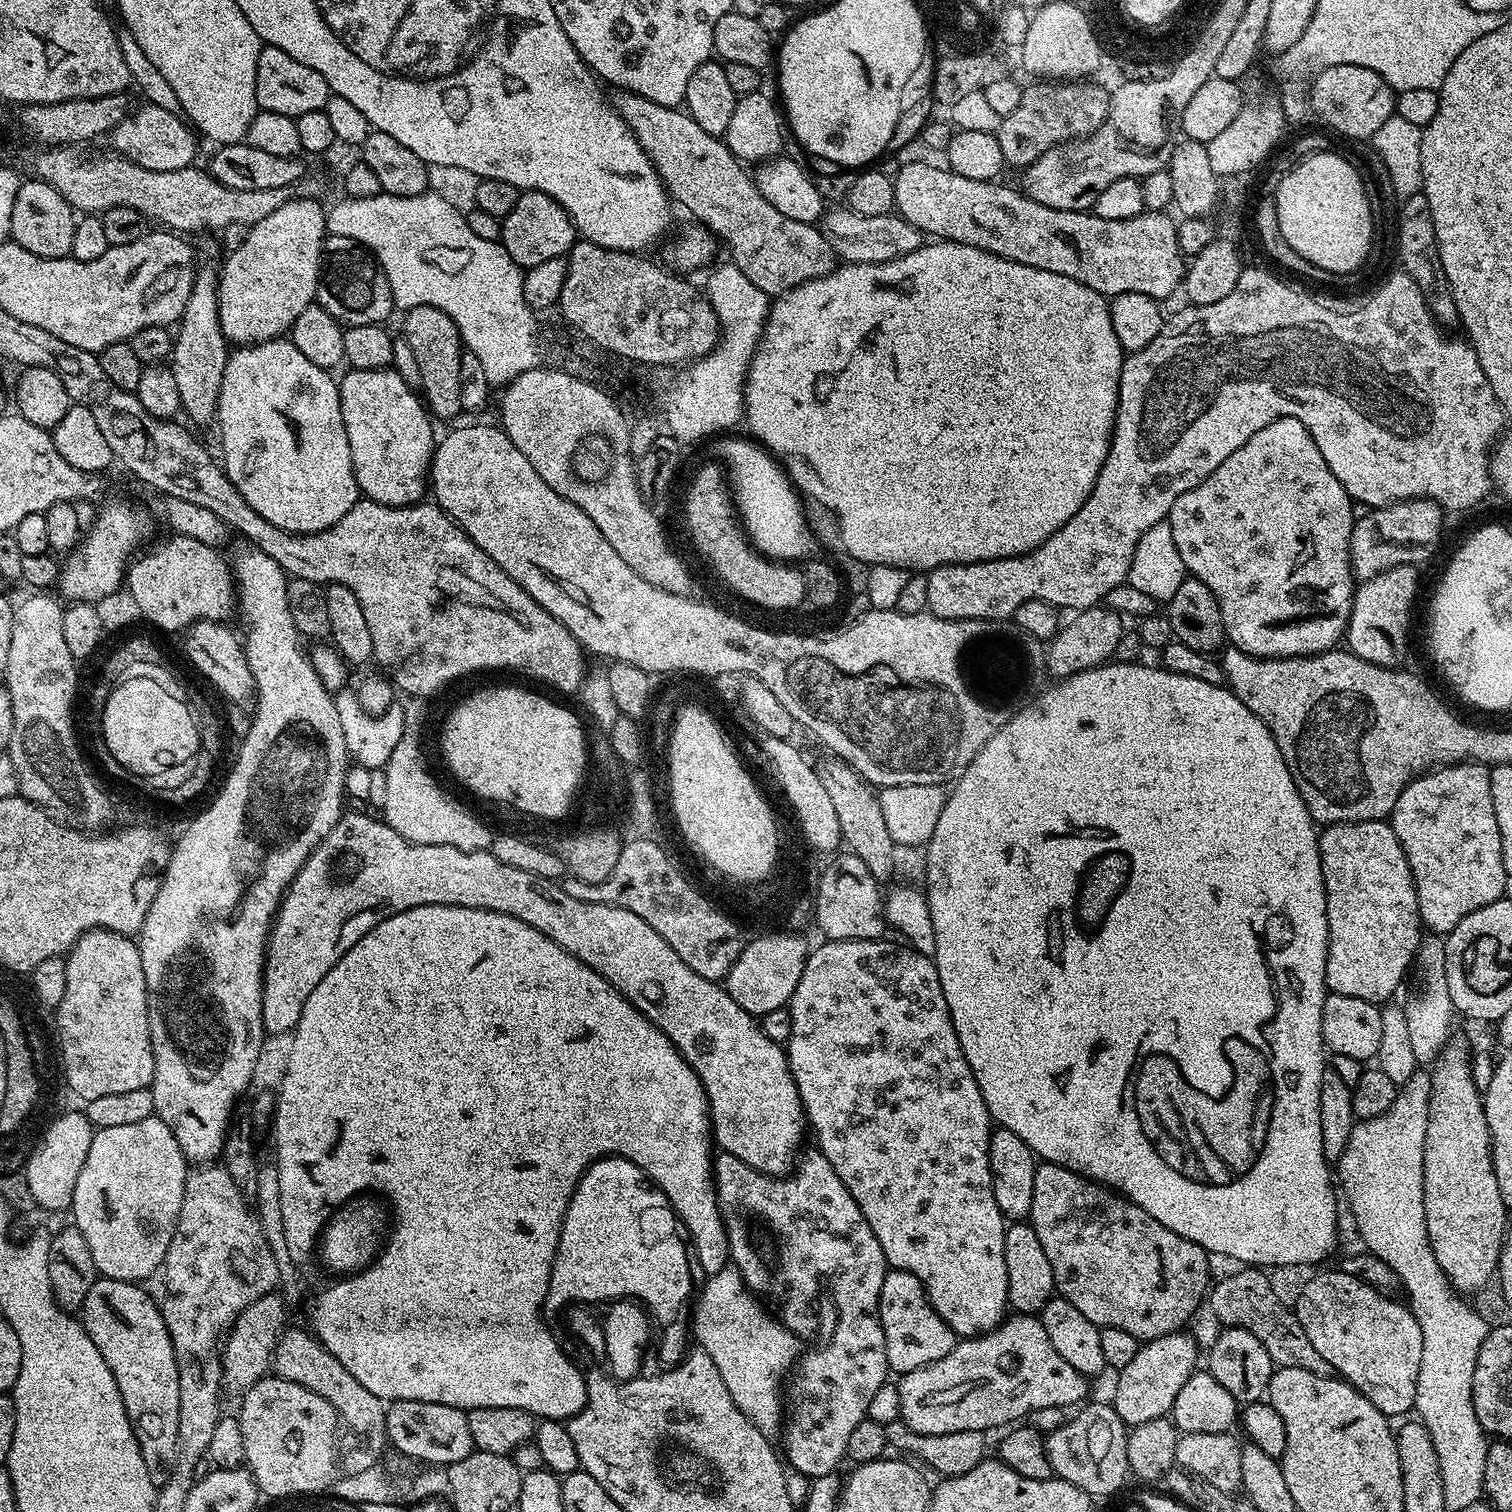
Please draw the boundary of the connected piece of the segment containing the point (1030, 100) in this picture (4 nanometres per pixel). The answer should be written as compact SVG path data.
M1032 82L1020 94L1018 106L1003 117L996 131L998 146L1002 146L1005 165L1023 170L1033 164L1046 150L1067 140L1092 135L1108 116L1110 92L1093 82Z

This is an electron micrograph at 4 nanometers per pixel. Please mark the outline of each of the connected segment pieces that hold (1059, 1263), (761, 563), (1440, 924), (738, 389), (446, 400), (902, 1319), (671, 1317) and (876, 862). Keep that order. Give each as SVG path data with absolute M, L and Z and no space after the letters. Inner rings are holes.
M1057 1164L1036 1165L1030 1223L1034 1234L1038 1234L1038 1242L1042 1242L1042 1250L1046 1250L1050 1270L1054 1270L1056 1292L1074 1302L1079 1312L1099 1329L1126 1330L1126 1334L1134 1334L1141 1342L1162 1338L1181 1331L1209 1291L1210 1256L1202 1246L1182 1238L1182 1234L1174 1234L1174 1230L1162 1226L1158 1218L1150 1218L1142 1206L1119 1192Z
M716 464L702 465L693 474L684 496L684 520L688 523L693 546L708 559L709 566L720 575L721 582L742 599L760 608L773 608L776 612L800 608L804 603L803 571L791 563L765 556L749 540L736 511L725 469Z
M1475 762L1462 764L1449 764L1439 768L1433 768L1411 780L1402 790L1398 802L1394 802L1394 810L1390 817L1390 823L1394 834L1398 834L1398 842L1402 842L1402 850L1406 854L1406 862L1410 862L1410 870L1414 878L1414 886L1418 894L1418 910L1420 911L1420 923L1429 933L1447 934L1466 918L1466 914L1474 914L1474 910L1482 910L1482 906L1490 906L1490 902L1501 899L1505 895L1504 883L1509 883L1510 878L1504 869L1502 862L1502 834L1498 834L1498 818L1494 818L1494 798L1490 798L1490 771L1485 765Z
M718 264L707 273L706 297L717 315L719 340L707 356L681 367L684 376L672 380L672 384L664 388L664 408L668 408L670 423L676 424L680 436L693 444L744 420L744 378L748 375L752 355L756 353L756 344L764 333L770 307L769 296L758 290L736 264Z
M434 306L409 308L403 316L402 338L408 343L410 350L414 350L414 359L418 361L418 374L426 407L437 421L438 419L452 420L462 412L462 386L460 385L462 341L458 326L454 318L450 318L450 314Z
M892 1268L882 1282L880 1325L882 1334L886 1334L888 1367L896 1374L918 1370L938 1362L938 1358L946 1358L946 1354L950 1354L958 1342L956 1333L946 1326L946 1322L942 1322L942 1318L938 1318L922 1282L918 1282L914 1274L903 1272L900 1268Z
M604 1156L584 1171L568 1203L543 1311L560 1312L564 1304L586 1302L582 1300L635 1298L646 1305L655 1327L660 1327L663 1367L676 1368L684 1361L684 1343L690 1340L690 1324L685 1317L698 1288L696 1276L692 1236L666 1194L634 1162Z
M831 754L824 755L815 757L814 767L818 778L822 778L822 786L826 786L826 794L830 794L834 810L838 813L841 841L846 845L847 851L853 852L855 856L862 858L862 862L866 862L866 866L870 866L870 874L874 874L876 880L887 882L896 868L898 845L890 838L890 829L886 827L886 818L882 818L882 806L877 789L868 781L863 780L842 757Z

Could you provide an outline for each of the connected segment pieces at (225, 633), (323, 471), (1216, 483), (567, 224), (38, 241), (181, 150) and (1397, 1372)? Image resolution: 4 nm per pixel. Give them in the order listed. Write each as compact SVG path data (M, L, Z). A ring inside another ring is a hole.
M199 620L183 633L184 652L188 660L229 700L240 708L251 709L256 699L256 683L246 662L244 646L239 635L228 629L227 623L218 620Z
M279 338L262 341L260 344L240 346L229 355L226 362L226 370L222 374L222 386L218 394L218 406L216 407L216 420L220 424L220 448L224 451L222 467L224 473L230 478L230 482L250 502L250 506L270 522L270 526L278 526L283 532L321 532L336 522L350 506L354 506L361 499L362 493L358 482L354 478L354 462L350 458L350 442L346 438L346 426L342 422L342 406L340 405L340 386L334 379L333 373L326 368L314 366L298 346L292 344L291 339Z
M1283 416L1270 426L1262 426L1254 438L1246 442L1246 446L1238 446L1214 474L1210 474L1194 490L1186 490L1174 502L1166 523L1170 526L1170 534L1174 534L1174 546L1178 546L1178 554L1182 554L1184 571L1191 579L1206 582L1210 586L1210 594L1218 598L1218 606L1222 610L1224 635L1227 643L1234 648L1241 648L1251 656L1279 658L1281 656L1317 656L1320 652L1330 652L1336 644L1345 639L1348 630L1348 619L1352 613L1352 597L1354 595L1354 577L1352 575L1352 555L1350 554L1350 538L1354 523L1354 501L1346 494L1342 482L1334 478L1334 470L1326 466L1326 458L1322 458L1322 450L1318 450L1318 442L1310 434L1298 418Z
M521 191L518 202L514 202L514 210L502 217L500 225L499 243L504 245L519 268L525 270L539 266L549 258L567 257L577 239L576 227L567 210L554 198L541 192Z
M39 178L25 179L21 183L18 194L14 198L14 214L10 214L10 236L18 246L22 246L22 250L30 250L30 254L34 254L38 258L62 258L70 256L72 251L70 245L74 242L74 226L76 225L77 213L68 205L66 198L62 198L62 194L58 194L58 190L53 184Z
M150 103L142 106L125 116L123 122L111 132L113 149L143 169L158 173L189 167L195 161L198 141L195 131L178 114Z
M1339 1270L1333 1272L1317 1271L1312 1279L1308 1280L1301 1290L1299 1290L1294 1303L1294 1311L1298 1322L1302 1326L1302 1330L1306 1330L1306 1338L1310 1338L1310 1346L1314 1346L1314 1350L1318 1350L1318 1354L1322 1354L1322 1358L1326 1358L1326 1362L1330 1362L1333 1373L1337 1377L1343 1378L1366 1397L1370 1402L1374 1402L1374 1406L1378 1406L1378 1410L1382 1410L1382 1414L1389 1418L1400 1416L1403 1412L1411 1413L1416 1407L1416 1391L1418 1390L1418 1370L1422 1366L1422 1330L1418 1326L1418 1322L1414 1318L1414 1314L1408 1309L1407 1303L1400 1304L1391 1295L1379 1292L1371 1288L1366 1282L1360 1281L1356 1277L1352 1277L1348 1273Z

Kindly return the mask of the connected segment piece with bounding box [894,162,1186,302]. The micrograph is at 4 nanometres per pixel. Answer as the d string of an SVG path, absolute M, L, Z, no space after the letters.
M922 162L901 164L900 173L894 177L896 185L895 211L919 232L936 240L953 240L966 246L978 246L990 254L1004 256L1007 260L1022 262L1022 266L1034 266L1038 270L1050 270L1054 274L1066 274L1090 290L1098 290L1109 298L1118 294L1146 294L1164 302L1167 296L1177 295L1184 278L1186 257L1178 246L1178 224L1168 217L1167 211L1145 211L1134 218L1107 220L1098 218L1091 211L1067 212L1054 210L1034 202L1023 191L1007 188L1001 182L962 178L962 174L947 167L923 165Z

